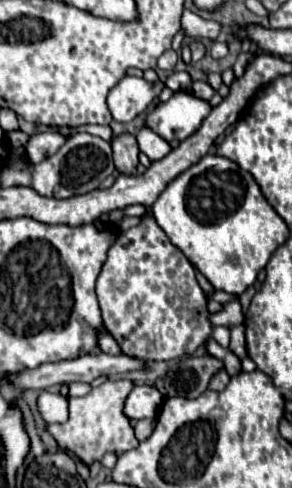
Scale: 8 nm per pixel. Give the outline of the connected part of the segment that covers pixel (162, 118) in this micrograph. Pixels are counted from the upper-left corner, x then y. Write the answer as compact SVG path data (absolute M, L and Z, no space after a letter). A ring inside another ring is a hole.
M175 92L171 100L159 102L155 110L145 116L145 126L167 142L181 142L199 130L209 112L209 102L193 96L191 92Z

